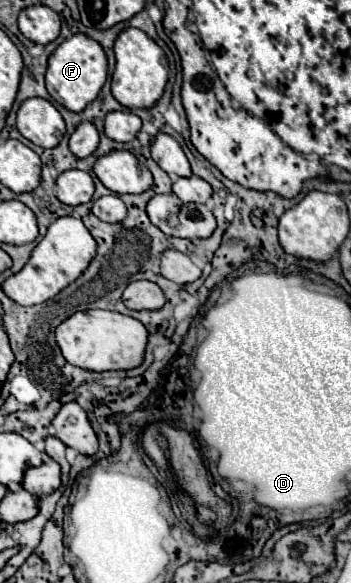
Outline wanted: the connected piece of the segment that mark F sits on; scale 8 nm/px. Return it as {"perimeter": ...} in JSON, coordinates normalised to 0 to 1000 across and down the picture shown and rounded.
{"perimeter":[[[217,57],[182,74],[171,74],[171,81],[137,101],[131,153],[160,177],[188,184],[194,190],[228,194],[245,187],[251,177],[262,177],[279,166],[285,153],[302,142],[302,132],[308,132],[308,105],[285,74],[234,57]]]}

